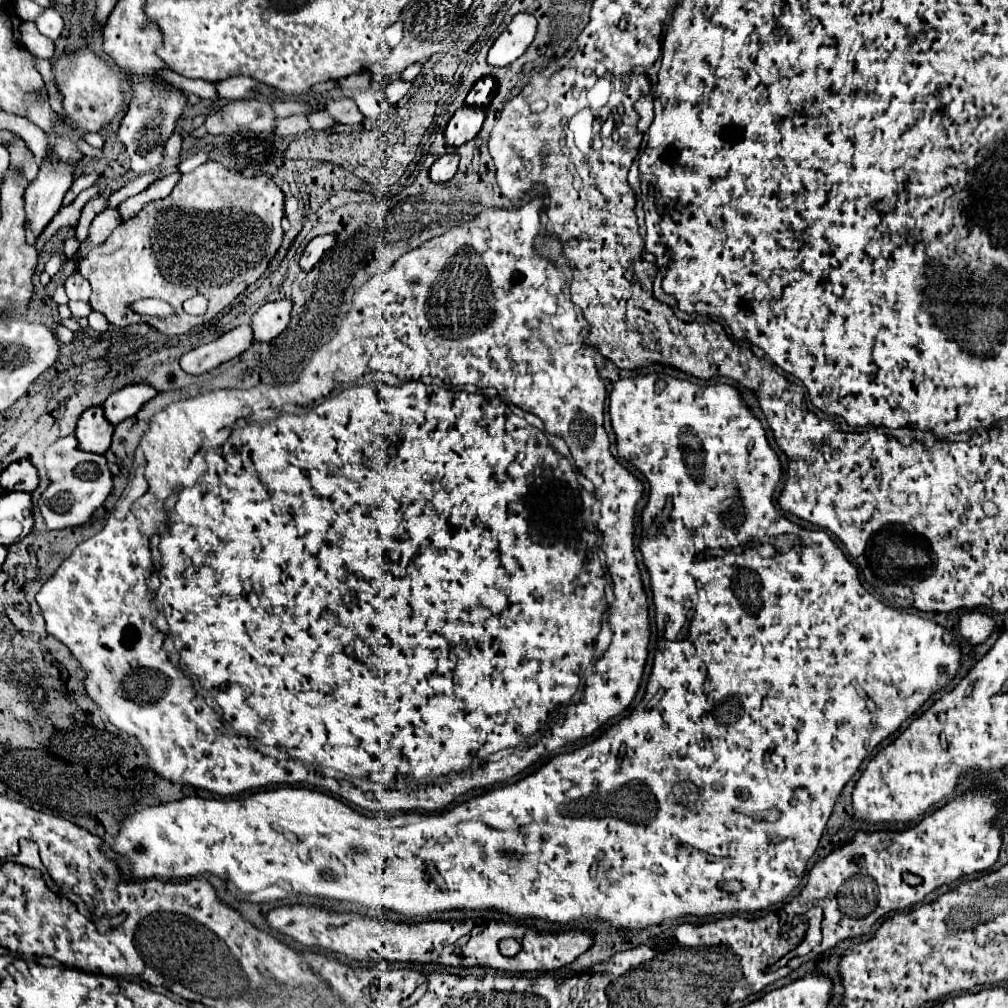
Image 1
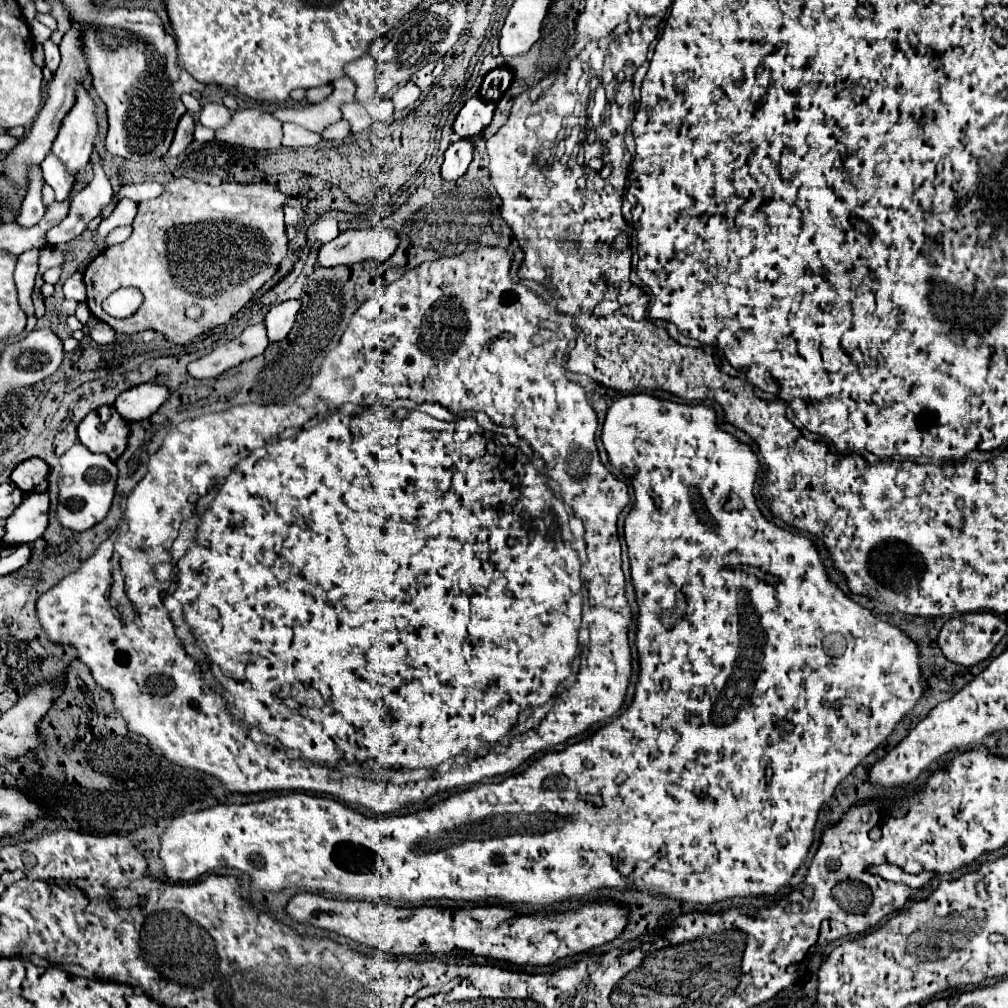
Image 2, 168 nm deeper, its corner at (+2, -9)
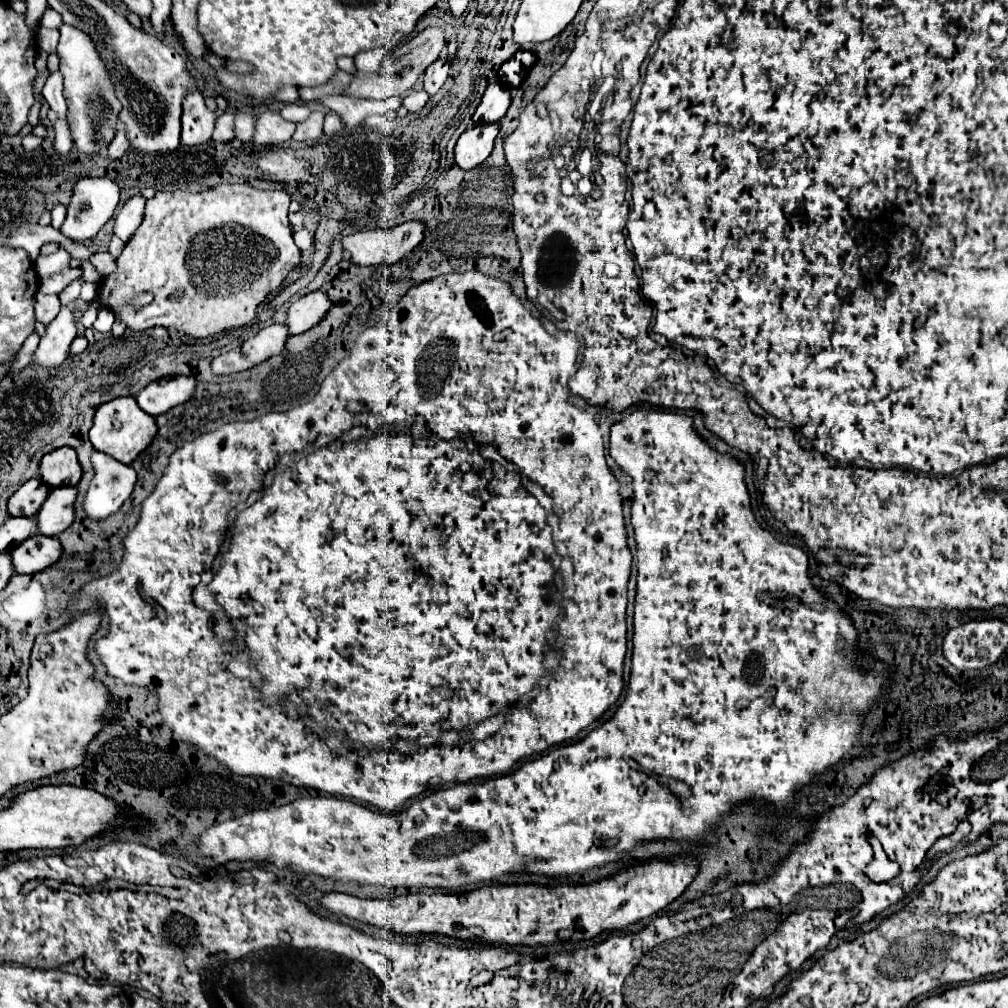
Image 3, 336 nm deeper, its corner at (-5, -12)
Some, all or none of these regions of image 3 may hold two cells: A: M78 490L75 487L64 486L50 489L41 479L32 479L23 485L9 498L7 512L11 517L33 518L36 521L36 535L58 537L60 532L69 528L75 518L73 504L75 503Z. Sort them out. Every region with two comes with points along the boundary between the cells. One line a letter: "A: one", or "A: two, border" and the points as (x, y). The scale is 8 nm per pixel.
A: two, border (50, 489), (42, 503), (33, 517)

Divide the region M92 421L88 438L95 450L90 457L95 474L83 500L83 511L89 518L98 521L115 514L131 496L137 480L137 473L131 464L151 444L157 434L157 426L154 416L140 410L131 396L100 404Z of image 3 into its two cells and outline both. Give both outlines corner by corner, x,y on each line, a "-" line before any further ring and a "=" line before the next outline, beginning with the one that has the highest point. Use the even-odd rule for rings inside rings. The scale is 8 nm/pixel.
119,397
100,404
94,412
93,424
88,433
89,441
95,451
103,452
120,464
131,465
139,453
151,444
157,434
154,416
139,409
134,397
=
93,451
90,458
95,474
83,500
83,511
92,520
106,520
131,496
137,473
133,466
120,464
103,452

